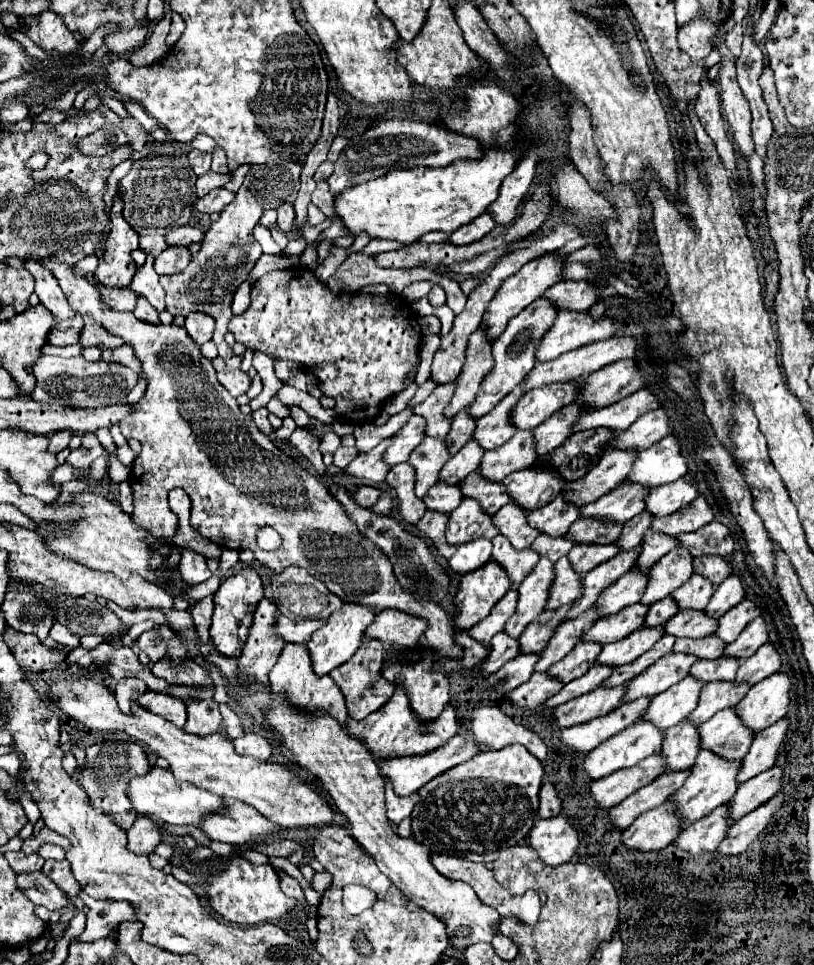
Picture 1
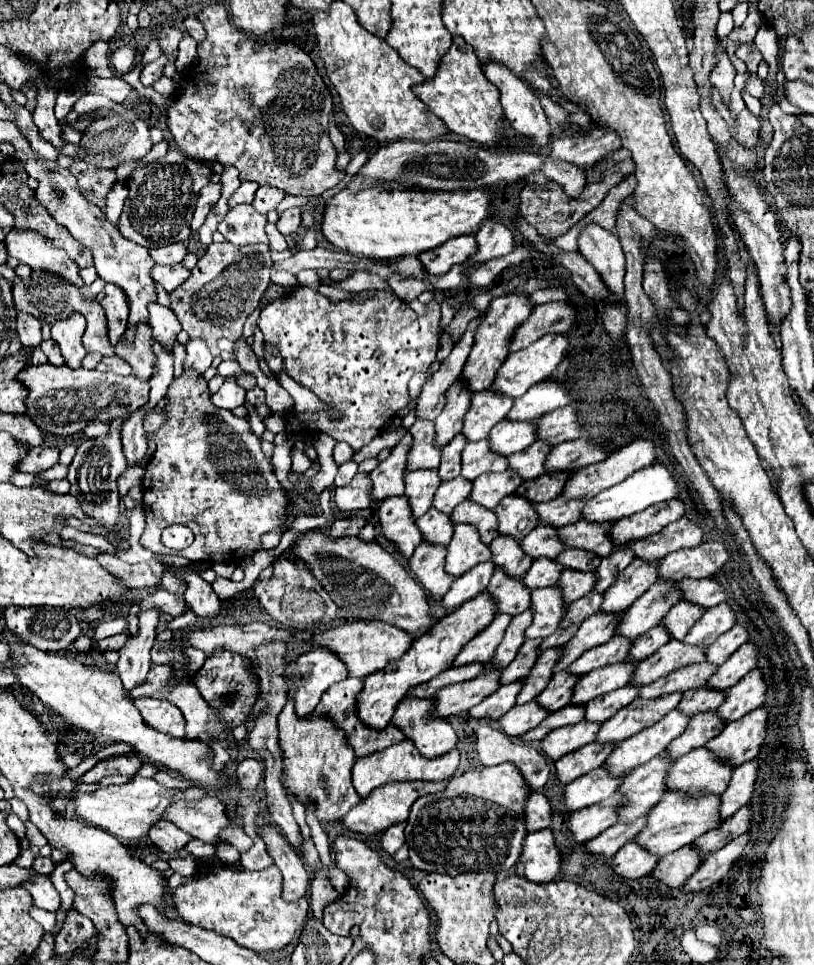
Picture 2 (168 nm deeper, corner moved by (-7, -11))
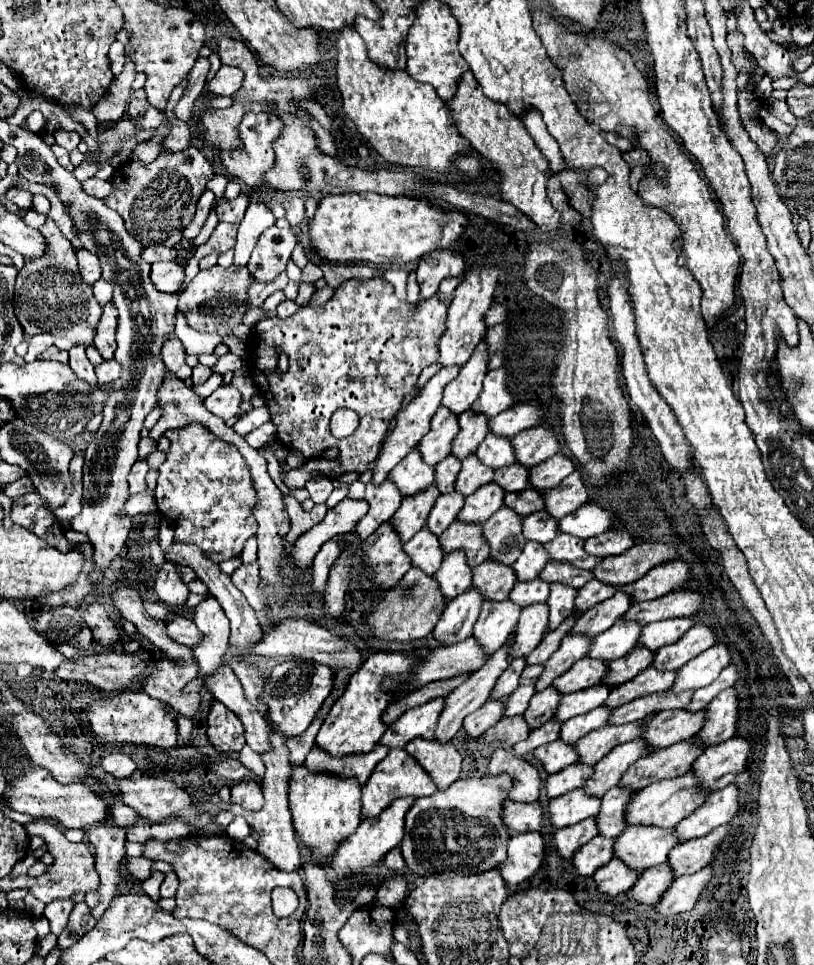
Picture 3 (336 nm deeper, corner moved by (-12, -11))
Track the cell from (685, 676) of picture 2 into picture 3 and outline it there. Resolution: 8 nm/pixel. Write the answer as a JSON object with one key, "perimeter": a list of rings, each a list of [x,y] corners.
{"perimeter":[[[684,691],[678,695],[672,693],[654,693],[648,697],[640,697],[624,707],[618,707],[612,711],[608,723],[610,725],[624,725],[624,723],[638,723],[644,717],[664,711],[664,709],[684,709],[688,701],[692,699],[692,691]]]}

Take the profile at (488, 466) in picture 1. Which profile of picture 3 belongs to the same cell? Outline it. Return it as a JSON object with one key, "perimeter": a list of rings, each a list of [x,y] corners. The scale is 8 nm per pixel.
{"perimeter":[[[488,483],[466,499],[466,503],[456,519],[462,523],[484,523],[502,505],[504,505],[502,487],[498,483]]]}

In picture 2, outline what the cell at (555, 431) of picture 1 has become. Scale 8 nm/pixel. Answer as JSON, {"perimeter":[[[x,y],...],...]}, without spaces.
{"perimeter":[[[533,443],[523,451],[517,451],[515,455],[509,455],[509,467],[515,469],[525,481],[535,479],[539,475],[543,475],[543,459],[547,459],[547,451],[551,451],[547,447],[547,443]]]}

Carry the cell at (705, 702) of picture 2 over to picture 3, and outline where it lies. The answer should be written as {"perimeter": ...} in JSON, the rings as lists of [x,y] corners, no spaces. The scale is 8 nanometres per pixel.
{"perimeter":[[[686,709],[660,711],[644,723],[640,739],[646,741],[650,749],[664,749],[694,737],[696,731],[700,731],[704,719],[706,719],[704,711],[700,713],[692,713]]]}

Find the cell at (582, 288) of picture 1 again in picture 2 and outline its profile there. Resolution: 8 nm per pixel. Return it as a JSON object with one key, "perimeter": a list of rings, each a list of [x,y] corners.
{"perimeter":[[[553,301],[535,305],[529,319],[515,331],[515,339],[511,343],[511,351],[519,351],[529,347],[533,341],[547,333],[565,333],[577,321],[577,309],[573,303]]]}

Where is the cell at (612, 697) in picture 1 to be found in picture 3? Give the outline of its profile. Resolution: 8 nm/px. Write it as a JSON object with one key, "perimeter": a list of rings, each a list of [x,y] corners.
{"perimeter":[[[560,739],[534,749],[534,757],[544,765],[544,771],[548,775],[558,773],[560,769],[576,763],[576,751],[574,751],[574,747],[566,745]]]}

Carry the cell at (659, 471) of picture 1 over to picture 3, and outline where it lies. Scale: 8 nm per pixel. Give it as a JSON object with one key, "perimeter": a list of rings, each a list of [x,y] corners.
{"perimeter":[[[584,505],[558,521],[558,529],[562,533],[574,535],[582,541],[586,541],[594,535],[600,535],[600,533],[608,531],[610,527],[612,527],[612,515],[610,515],[610,511],[602,509],[600,505]]]}

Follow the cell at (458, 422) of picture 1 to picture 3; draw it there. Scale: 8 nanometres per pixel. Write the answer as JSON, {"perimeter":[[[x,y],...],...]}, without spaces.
{"perimeter":[[[448,455],[446,459],[442,459],[436,465],[434,485],[438,487],[440,493],[452,493],[454,491],[454,481],[458,477],[458,471],[460,471],[460,459],[456,459],[454,455]]]}

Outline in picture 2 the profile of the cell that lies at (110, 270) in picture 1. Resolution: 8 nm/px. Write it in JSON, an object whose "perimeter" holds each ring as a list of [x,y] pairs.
{"perimeter":[[[113,283],[105,285],[105,291],[97,295],[99,305],[105,309],[107,315],[107,327],[109,327],[109,339],[115,345],[117,339],[127,329],[127,295],[123,295],[121,287],[115,287]]]}

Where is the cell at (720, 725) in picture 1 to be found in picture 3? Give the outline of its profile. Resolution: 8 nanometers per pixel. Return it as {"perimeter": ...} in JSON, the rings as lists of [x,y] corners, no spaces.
{"perimeter":[[[686,773],[678,779],[656,781],[632,795],[632,799],[624,811],[624,823],[626,825],[654,825],[654,827],[664,827],[664,829],[676,827],[676,823],[680,823],[680,819],[688,817],[706,799],[708,799],[708,793],[700,787],[700,783],[696,783],[696,777],[692,773]]]}

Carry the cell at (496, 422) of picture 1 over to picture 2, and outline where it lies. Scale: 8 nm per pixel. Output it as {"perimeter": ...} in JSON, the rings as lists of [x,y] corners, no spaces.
{"perimeter":[[[487,439],[469,441],[465,445],[461,477],[473,481],[481,473],[487,473],[487,471],[505,471],[505,469],[507,469],[507,457],[495,455],[493,451],[489,451]]]}

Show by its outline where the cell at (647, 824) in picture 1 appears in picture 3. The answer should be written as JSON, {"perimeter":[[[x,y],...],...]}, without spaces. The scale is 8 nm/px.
{"perimeter":[[[612,859],[610,863],[606,863],[594,873],[596,889],[608,895],[610,899],[620,893],[626,893],[636,883],[636,879],[638,879],[638,873],[630,871],[624,863],[620,863],[620,859]]]}

